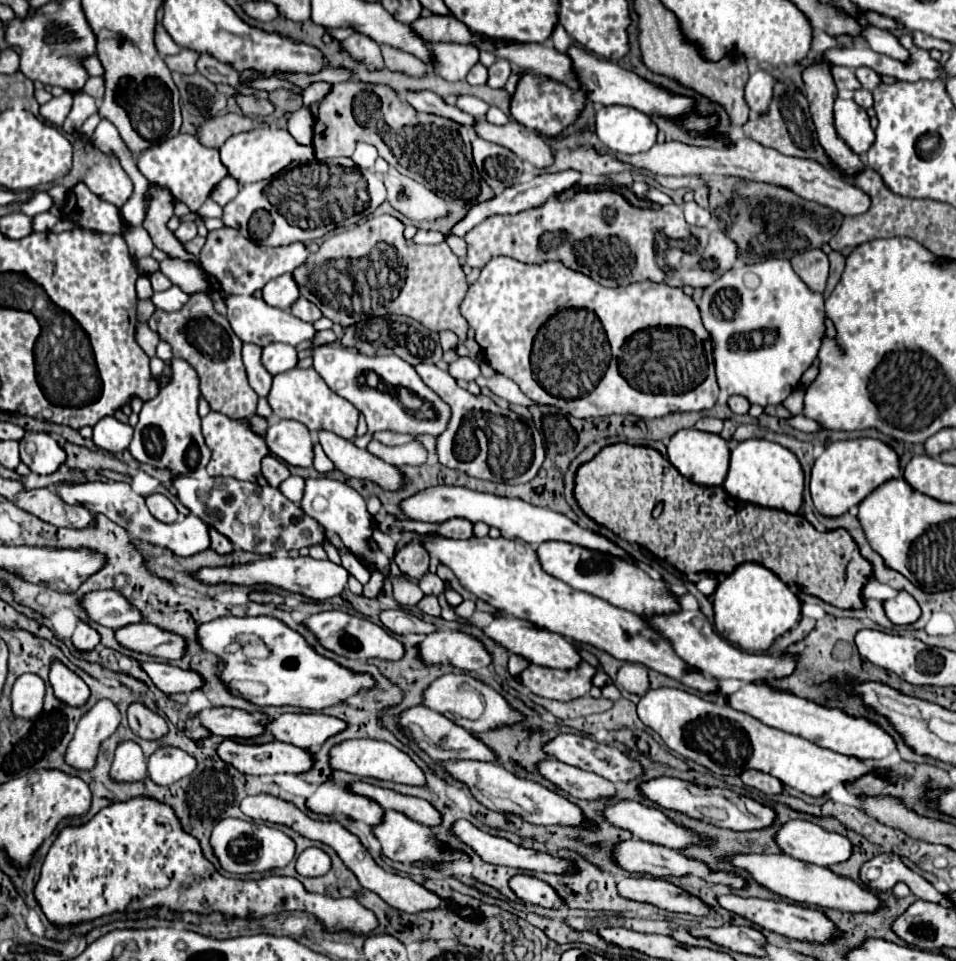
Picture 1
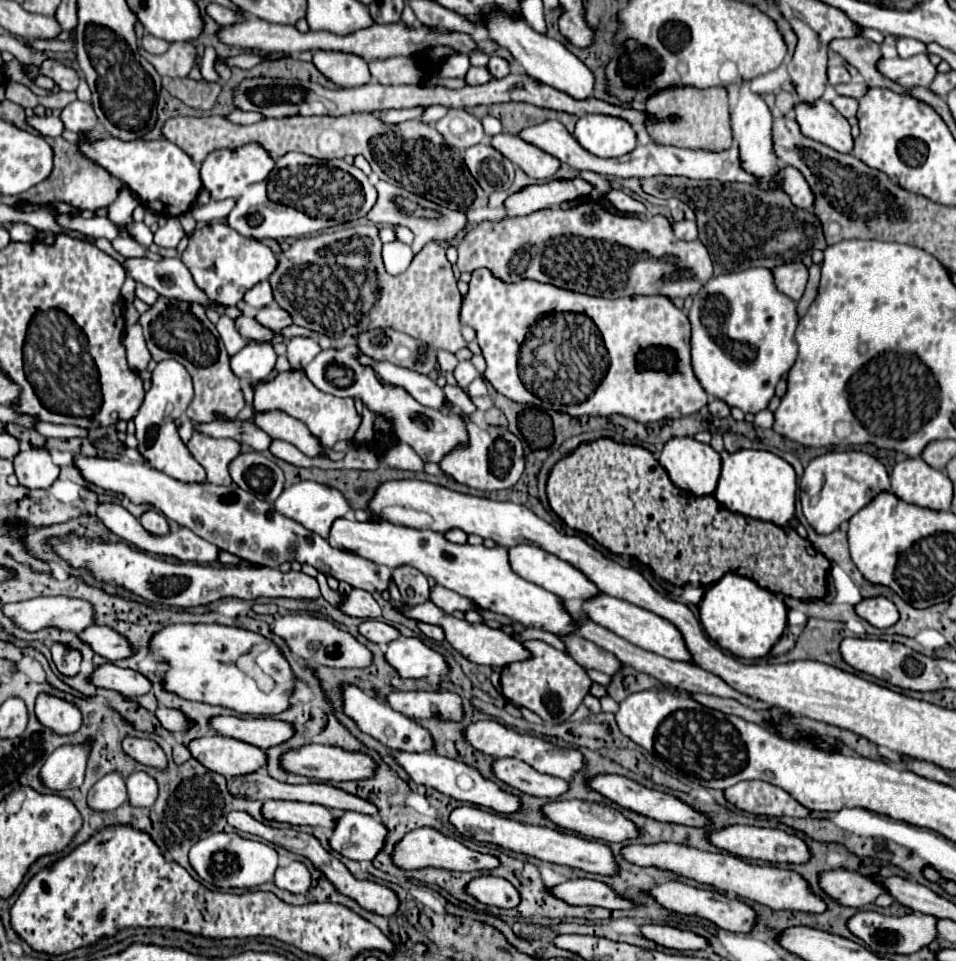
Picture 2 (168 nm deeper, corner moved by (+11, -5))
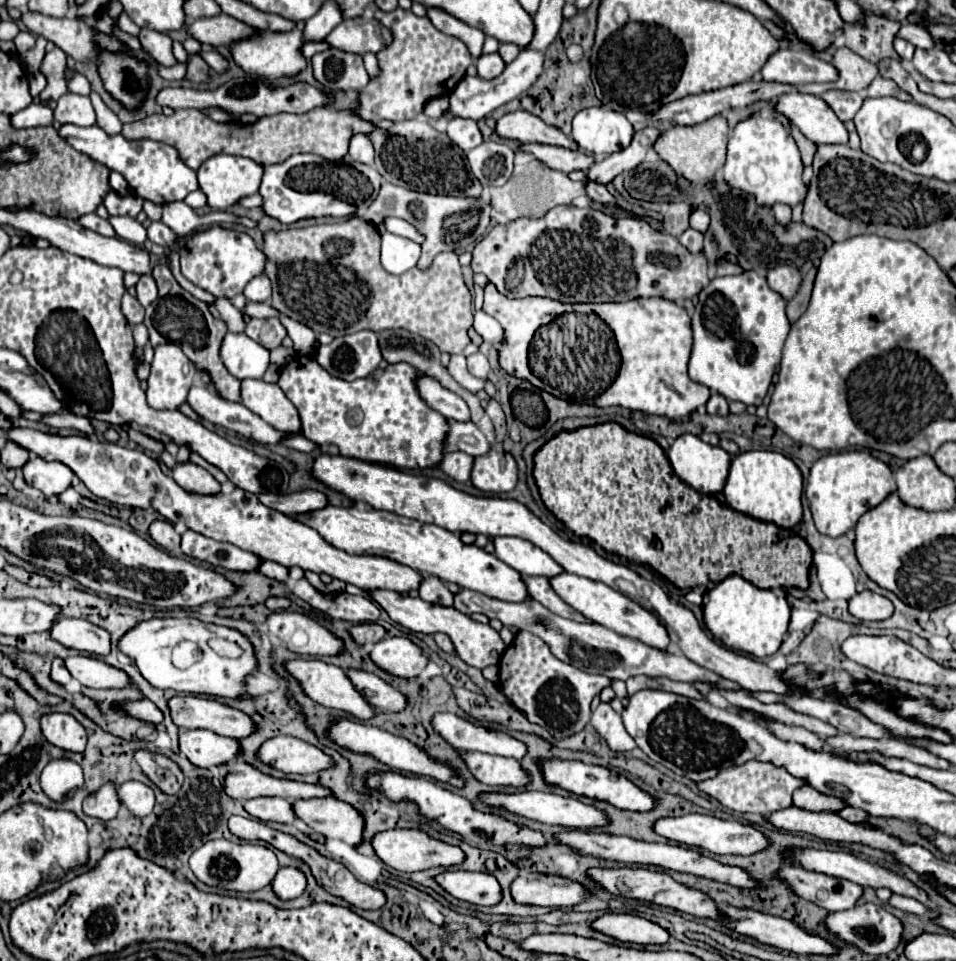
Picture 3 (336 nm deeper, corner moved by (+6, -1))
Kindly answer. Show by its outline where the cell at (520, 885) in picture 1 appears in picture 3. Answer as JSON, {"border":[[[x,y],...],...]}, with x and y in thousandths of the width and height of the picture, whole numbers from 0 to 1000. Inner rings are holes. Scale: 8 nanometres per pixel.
{"border":[[[476,905],[476,907],[457,909],[455,918],[474,934],[480,934],[493,941],[516,943],[524,937],[524,922],[514,909]]]}

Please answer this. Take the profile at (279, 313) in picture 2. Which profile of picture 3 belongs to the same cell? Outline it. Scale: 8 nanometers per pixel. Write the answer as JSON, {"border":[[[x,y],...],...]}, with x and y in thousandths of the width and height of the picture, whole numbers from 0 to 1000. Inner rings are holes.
{"border":[[[258,314],[254,320],[254,327],[260,331],[281,331],[281,329],[292,329],[292,325],[279,316],[267,316],[267,314]]]}

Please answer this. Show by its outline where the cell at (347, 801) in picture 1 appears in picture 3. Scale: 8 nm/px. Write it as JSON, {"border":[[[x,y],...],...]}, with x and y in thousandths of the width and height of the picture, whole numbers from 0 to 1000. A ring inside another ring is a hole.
{"border":[[[265,830],[256,832],[254,841],[269,853],[286,853],[286,855],[306,855],[304,835],[298,830]]]}

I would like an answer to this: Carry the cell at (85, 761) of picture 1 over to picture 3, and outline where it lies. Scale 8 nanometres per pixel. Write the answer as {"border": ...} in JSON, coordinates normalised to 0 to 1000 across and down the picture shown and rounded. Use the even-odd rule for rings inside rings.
{"border":[[[55,791],[51,797],[47,797],[43,805],[43,820],[45,824],[58,832],[66,835],[70,826],[83,822],[87,818],[87,801],[76,791]]]}

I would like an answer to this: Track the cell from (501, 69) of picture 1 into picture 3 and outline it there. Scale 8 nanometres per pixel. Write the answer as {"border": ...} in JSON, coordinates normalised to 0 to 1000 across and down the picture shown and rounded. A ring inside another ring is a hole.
{"border":[[[528,44],[528,46],[524,46],[522,48],[522,56],[524,56],[524,60],[532,67],[537,60],[541,60],[541,56],[543,56],[543,48],[541,46],[532,46],[532,44]]]}

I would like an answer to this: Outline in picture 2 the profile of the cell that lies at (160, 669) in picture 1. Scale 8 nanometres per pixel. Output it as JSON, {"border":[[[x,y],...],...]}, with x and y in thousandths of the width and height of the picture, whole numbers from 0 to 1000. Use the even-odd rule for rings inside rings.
{"border":[[[117,689],[100,695],[96,699],[96,710],[100,714],[121,718],[134,726],[144,726],[144,724],[155,722],[159,718],[159,710],[151,701],[136,697],[136,695],[126,695]]]}

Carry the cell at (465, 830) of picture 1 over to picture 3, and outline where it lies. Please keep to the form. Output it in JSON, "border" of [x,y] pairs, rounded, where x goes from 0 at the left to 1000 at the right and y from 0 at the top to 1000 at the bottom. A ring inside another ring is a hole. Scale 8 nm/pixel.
{"border":[[[403,864],[394,866],[388,874],[392,889],[411,905],[417,907],[436,907],[436,905],[447,905],[453,901],[472,901],[472,899],[482,899],[484,897],[484,887],[478,880],[470,880],[465,876],[453,874],[440,864]]]}

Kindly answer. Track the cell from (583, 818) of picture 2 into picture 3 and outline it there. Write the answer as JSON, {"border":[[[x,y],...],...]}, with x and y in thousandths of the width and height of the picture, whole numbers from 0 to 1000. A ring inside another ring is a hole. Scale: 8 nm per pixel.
{"border":[[[503,824],[501,832],[516,839],[516,841],[528,841],[539,849],[547,849],[553,853],[562,853],[568,857],[583,857],[589,862],[620,862],[620,860],[631,860],[635,857],[635,847],[624,843],[622,839],[610,837],[604,830],[595,830],[595,828],[585,828],[585,826],[576,826],[576,824],[539,824],[539,826],[530,826],[530,824]]]}

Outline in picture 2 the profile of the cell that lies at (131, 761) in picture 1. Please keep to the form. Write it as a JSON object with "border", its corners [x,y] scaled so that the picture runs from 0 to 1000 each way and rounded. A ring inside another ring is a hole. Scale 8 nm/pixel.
{"border":[[[115,803],[109,810],[105,810],[96,822],[92,824],[92,839],[98,843],[121,843],[126,837],[134,832],[132,824],[132,812],[126,803]]]}

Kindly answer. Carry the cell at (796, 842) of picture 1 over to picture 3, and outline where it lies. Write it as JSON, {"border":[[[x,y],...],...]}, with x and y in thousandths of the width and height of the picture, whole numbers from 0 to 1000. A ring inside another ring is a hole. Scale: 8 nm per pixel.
{"border":[[[717,847],[717,849],[708,849],[708,851],[689,851],[683,857],[683,864],[689,870],[704,874],[708,878],[735,882],[735,884],[742,884],[746,889],[783,891],[783,889],[790,889],[802,880],[802,872],[796,866],[792,866],[788,860],[773,857],[767,853],[752,853],[746,849],[737,849],[737,847]]]}

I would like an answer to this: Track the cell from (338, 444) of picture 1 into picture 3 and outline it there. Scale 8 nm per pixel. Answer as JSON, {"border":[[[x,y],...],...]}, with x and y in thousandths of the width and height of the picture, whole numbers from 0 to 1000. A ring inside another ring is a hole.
{"border":[[[254,395],[252,398],[252,420],[263,429],[273,433],[279,441],[294,450],[311,452],[315,447],[311,425],[302,418],[290,400],[279,400],[275,395]]]}

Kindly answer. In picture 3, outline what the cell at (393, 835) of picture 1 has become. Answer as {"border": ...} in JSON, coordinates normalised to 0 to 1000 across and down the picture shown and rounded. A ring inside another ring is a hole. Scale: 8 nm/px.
{"border":[[[348,828],[323,832],[313,830],[306,835],[306,845],[340,872],[353,872],[365,880],[373,880],[378,876],[380,849],[369,839]]]}

